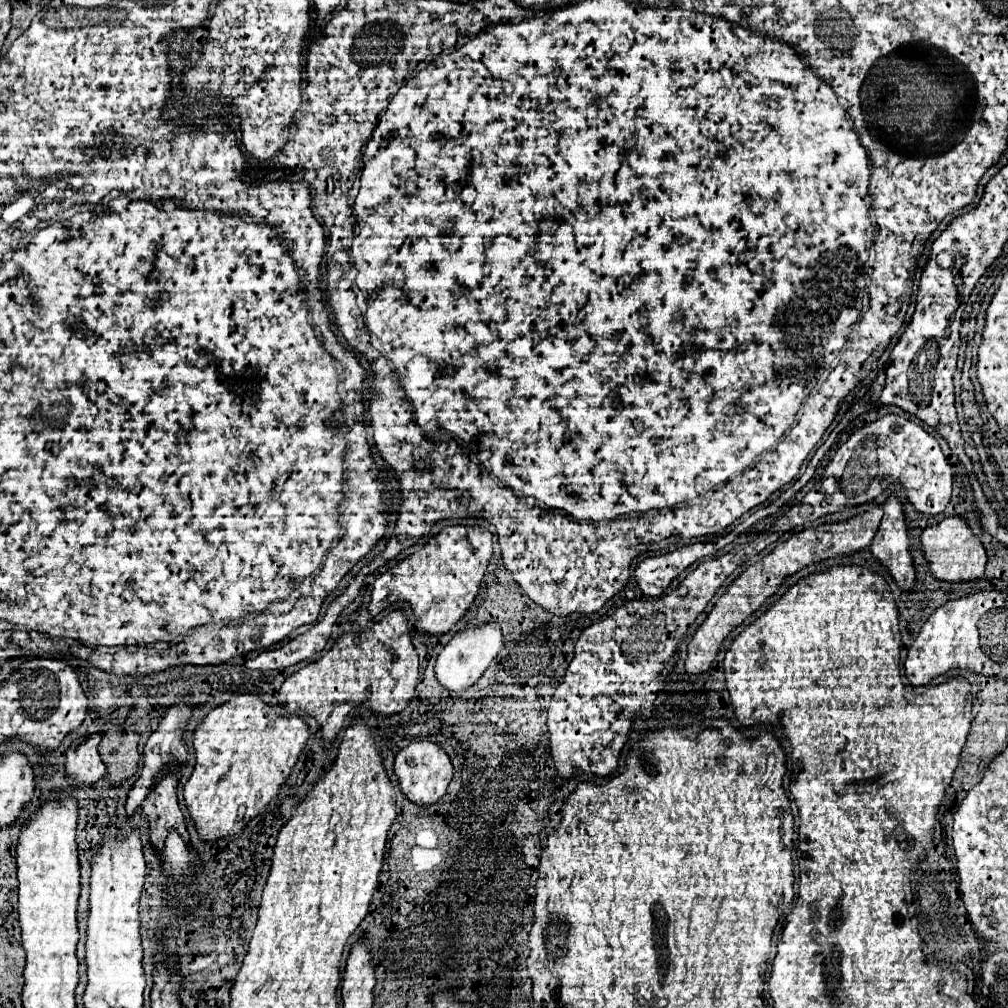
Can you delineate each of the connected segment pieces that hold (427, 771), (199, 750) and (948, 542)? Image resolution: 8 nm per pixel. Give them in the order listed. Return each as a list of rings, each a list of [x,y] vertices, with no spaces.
[[[416,741],[416,743],[410,743],[406,749],[398,751],[394,761],[394,775],[398,777],[400,791],[406,795],[408,801],[416,805],[432,805],[446,793],[448,783],[452,781],[454,769],[444,749],[440,749],[436,743]]]
[[[238,695],[228,703],[212,709],[204,721],[196,727],[192,745],[196,755],[196,765],[192,777],[184,785],[184,803],[188,807],[190,819],[204,843],[214,843],[224,837],[234,839],[238,837],[244,827],[264,813],[270,801],[276,799],[280,787],[292,773],[292,767],[298,761],[298,755],[308,741],[310,731],[308,725],[298,715],[276,715],[274,707],[262,703],[254,695]]]
[[[948,517],[942,523],[934,527],[926,527],[920,537],[922,553],[924,559],[930,567],[930,573],[938,581],[948,581],[948,583],[962,583],[962,581],[972,581],[980,579],[986,569],[986,551],[980,543],[980,539],[972,533],[968,523],[962,517]]]

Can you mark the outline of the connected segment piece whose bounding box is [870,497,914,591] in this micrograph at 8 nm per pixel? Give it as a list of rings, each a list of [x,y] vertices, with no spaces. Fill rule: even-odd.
[[[890,497],[884,503],[884,517],[870,545],[870,551],[874,559],[888,569],[888,573],[902,591],[912,589],[914,565],[908,551],[908,531],[904,523],[902,505],[896,497]]]

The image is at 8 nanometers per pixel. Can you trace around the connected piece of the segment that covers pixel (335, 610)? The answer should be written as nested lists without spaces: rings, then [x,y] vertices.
[[[362,581],[356,585],[350,583],[350,587],[332,605],[329,605],[322,623],[310,627],[304,635],[296,635],[294,639],[284,643],[280,649],[272,649],[272,651],[266,651],[262,655],[256,655],[256,659],[248,659],[246,667],[254,669],[254,671],[286,669],[286,667],[292,667],[300,661],[310,659],[314,653],[320,653],[332,635],[332,625],[337,623],[344,607],[354,601],[360,587],[362,587]]]

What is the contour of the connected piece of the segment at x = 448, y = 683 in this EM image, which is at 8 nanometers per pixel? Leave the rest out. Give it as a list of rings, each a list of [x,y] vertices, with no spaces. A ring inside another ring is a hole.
[[[486,623],[480,627],[468,625],[464,631],[454,635],[450,639],[450,643],[440,651],[440,655],[436,659],[436,667],[434,667],[438,683],[454,693],[462,693],[462,691],[470,689],[484,675],[484,671],[488,669],[492,659],[498,655],[502,645],[504,645],[502,633],[496,623]]]

